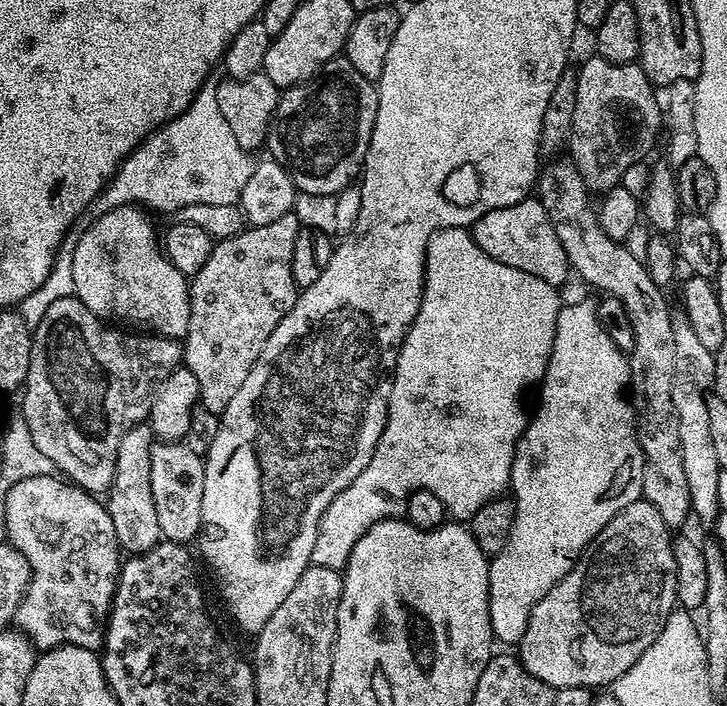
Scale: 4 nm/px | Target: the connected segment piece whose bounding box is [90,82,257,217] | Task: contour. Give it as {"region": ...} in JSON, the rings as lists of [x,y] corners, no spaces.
{"region":[[[206,82],[198,90],[187,110],[151,132],[120,163],[120,169],[100,191],[90,212],[93,217],[97,217],[118,206],[135,204],[174,214],[198,202],[206,202],[209,206],[236,204],[242,186],[246,186],[256,165],[253,153],[238,146],[234,130],[230,130],[226,118],[222,118],[216,84]]]}

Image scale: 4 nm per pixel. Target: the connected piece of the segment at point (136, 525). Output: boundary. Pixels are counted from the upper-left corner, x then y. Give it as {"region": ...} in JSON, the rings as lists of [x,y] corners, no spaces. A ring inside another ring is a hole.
{"region":[[[146,422],[134,425],[130,430],[126,430],[126,434],[122,434],[122,442],[118,446],[118,462],[114,466],[114,482],[106,493],[106,507],[110,522],[114,522],[114,534],[121,549],[133,556],[150,550],[162,540],[158,526],[158,510],[154,510],[154,490],[150,490],[150,450],[153,443],[152,427]]]}

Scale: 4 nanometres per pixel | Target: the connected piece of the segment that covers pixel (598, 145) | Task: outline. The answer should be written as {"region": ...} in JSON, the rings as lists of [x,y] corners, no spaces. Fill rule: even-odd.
{"region":[[[598,54],[585,62],[576,72],[576,101],[574,102],[574,126],[568,139],[570,158],[578,166],[589,192],[603,194],[617,187],[620,180],[662,136],[662,104],[656,101],[657,89],[639,63],[615,64]]]}

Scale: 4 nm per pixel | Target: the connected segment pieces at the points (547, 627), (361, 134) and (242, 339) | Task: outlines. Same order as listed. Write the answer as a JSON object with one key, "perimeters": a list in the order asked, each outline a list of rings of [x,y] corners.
{"perimeters":[[[[643,498],[630,502],[630,506],[626,506],[626,510],[619,512],[590,542],[590,546],[582,553],[580,561],[572,567],[570,574],[566,574],[566,578],[557,582],[554,590],[550,590],[550,594],[546,594],[546,598],[542,598],[542,602],[538,602],[538,606],[534,606],[534,610],[530,614],[530,622],[526,626],[526,634],[522,634],[518,645],[520,665],[534,678],[544,682],[546,686],[555,688],[600,690],[596,688],[602,687],[603,684],[615,685],[616,680],[622,678],[622,674],[626,674],[626,670],[630,670],[630,666],[634,666],[634,662],[638,662],[638,658],[642,658],[642,654],[651,646],[654,638],[658,638],[666,618],[677,607],[673,539],[673,533],[666,526],[666,522],[662,522],[662,514],[658,514],[657,508],[651,502]]],[[[337,58],[323,64],[311,80],[281,91],[280,101],[272,115],[272,125],[268,127],[266,152],[288,171],[296,183],[297,193],[335,196],[361,175],[366,150],[370,146],[370,134],[378,114],[376,90],[377,85],[362,78],[362,74],[358,74],[358,70],[354,70],[348,60]]],[[[295,211],[282,214],[282,218],[270,222],[270,226],[245,227],[244,231],[234,234],[234,238],[215,241],[206,266],[191,277],[188,286],[190,326],[182,338],[182,364],[198,382],[199,407],[219,414],[230,406],[242,382],[246,382],[250,370],[254,370],[254,362],[258,362],[258,354],[262,354],[266,338],[270,338],[270,334],[274,334],[274,326],[290,314],[298,295],[294,274],[290,270],[290,258],[301,227]]]]}

